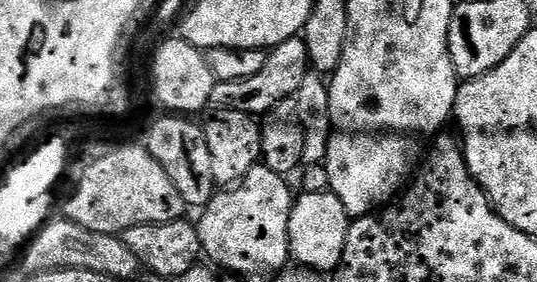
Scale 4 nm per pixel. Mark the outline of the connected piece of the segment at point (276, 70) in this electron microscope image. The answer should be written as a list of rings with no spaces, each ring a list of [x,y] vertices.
[[[300,35],[293,36],[290,40],[283,41],[269,52],[269,61],[259,74],[252,78],[243,78],[235,82],[218,82],[213,91],[212,103],[221,108],[230,108],[245,112],[254,118],[264,117],[266,112],[284,100],[296,97],[299,86],[303,86],[303,78],[311,75],[309,51],[304,39]]]

